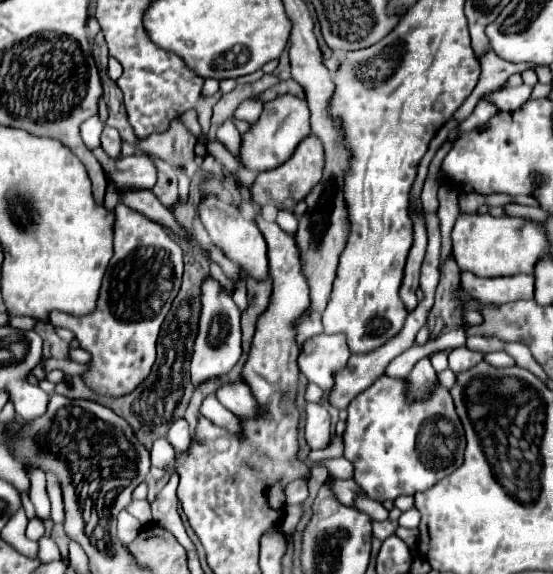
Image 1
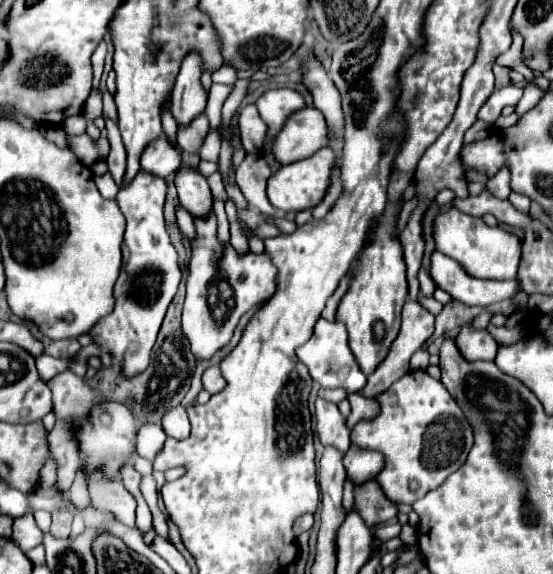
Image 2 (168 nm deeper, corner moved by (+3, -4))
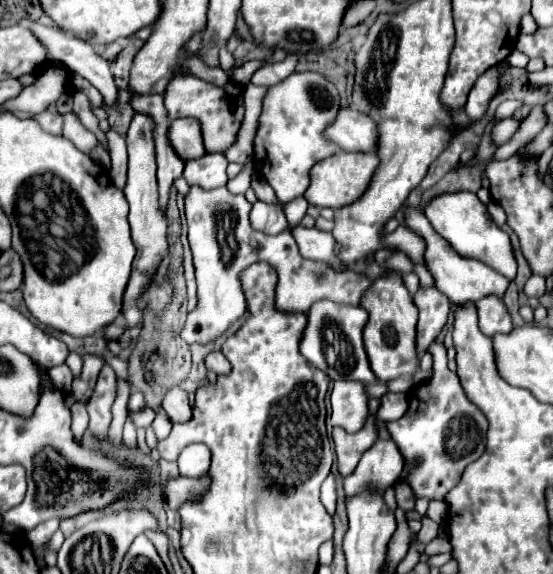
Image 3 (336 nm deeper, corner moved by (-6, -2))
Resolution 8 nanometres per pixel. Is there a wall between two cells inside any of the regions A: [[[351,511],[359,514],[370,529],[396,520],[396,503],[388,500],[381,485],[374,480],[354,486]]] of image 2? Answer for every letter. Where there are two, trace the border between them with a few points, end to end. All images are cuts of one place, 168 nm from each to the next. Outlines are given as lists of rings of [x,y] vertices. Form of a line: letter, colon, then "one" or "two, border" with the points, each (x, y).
A: one

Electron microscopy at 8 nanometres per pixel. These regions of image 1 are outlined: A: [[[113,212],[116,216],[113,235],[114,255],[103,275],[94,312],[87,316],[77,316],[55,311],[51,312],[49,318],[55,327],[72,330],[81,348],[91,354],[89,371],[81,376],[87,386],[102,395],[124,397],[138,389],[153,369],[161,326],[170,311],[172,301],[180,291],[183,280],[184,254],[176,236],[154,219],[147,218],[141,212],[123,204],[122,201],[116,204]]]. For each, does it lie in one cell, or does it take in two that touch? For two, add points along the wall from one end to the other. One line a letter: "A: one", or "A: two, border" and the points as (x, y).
A: one

